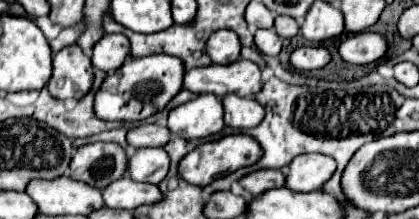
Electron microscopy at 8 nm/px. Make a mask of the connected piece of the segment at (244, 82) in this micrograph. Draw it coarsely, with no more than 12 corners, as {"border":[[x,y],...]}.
{"border":[[246,59],[196,67],[184,89],[222,97],[258,93],[260,69]]}

